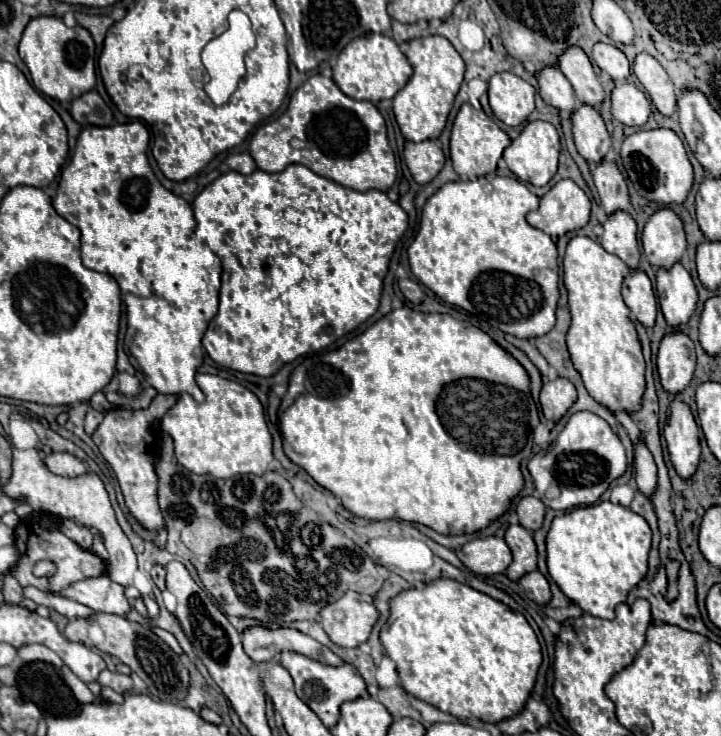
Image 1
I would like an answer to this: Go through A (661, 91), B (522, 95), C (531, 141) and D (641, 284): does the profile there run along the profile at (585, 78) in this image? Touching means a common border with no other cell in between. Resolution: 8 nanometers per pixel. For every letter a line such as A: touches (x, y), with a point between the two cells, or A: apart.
A: apart
B: apart
C: apart
D: apart

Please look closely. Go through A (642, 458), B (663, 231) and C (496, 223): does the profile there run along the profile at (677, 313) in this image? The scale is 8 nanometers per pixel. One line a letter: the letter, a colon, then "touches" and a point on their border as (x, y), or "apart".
A: apart
B: touches (670, 267)
C: apart

